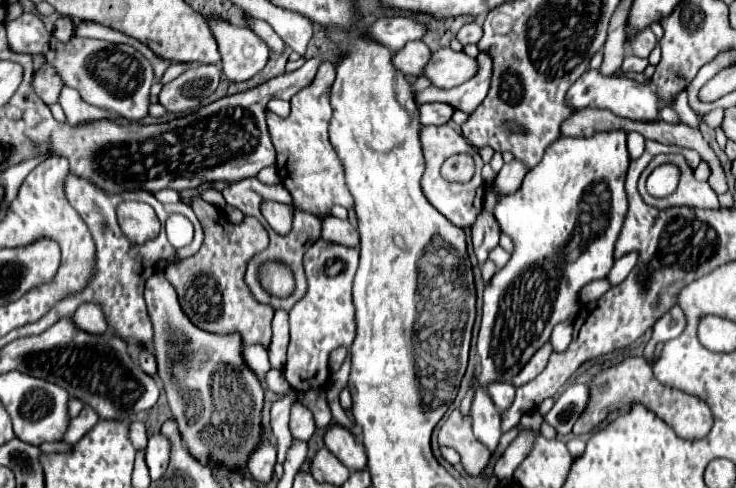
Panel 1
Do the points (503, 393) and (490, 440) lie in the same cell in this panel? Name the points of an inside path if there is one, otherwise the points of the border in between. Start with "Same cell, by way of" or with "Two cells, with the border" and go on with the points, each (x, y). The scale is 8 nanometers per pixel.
Two cells, with the border (486, 389), (488, 395), (490, 396), (490, 399), (492, 399), (493, 404), (498, 408), (498, 411), (501, 414)

